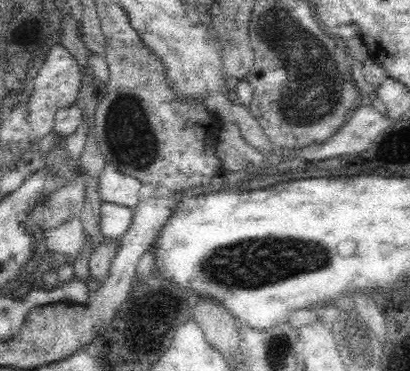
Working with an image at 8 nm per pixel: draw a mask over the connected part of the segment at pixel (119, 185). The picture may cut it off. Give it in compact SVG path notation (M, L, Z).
M105 166L99 180L99 194L104 202L134 209L140 202L138 189L141 181L114 168Z

